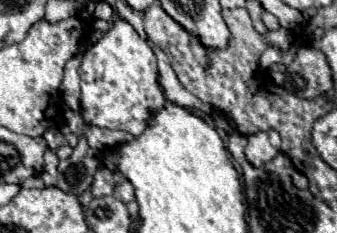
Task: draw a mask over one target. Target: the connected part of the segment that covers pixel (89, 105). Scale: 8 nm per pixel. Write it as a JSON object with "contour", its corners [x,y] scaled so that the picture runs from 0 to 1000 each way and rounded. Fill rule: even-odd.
{"contour":[[[344,82],[326,133],[249,227],[237,339],[237,485],[261,536],[356,554],[409,588],[433,554],[439,494],[475,476],[493,442],[469,356],[469,288],[451,210],[409,159],[398,116],[362,82]]]}

